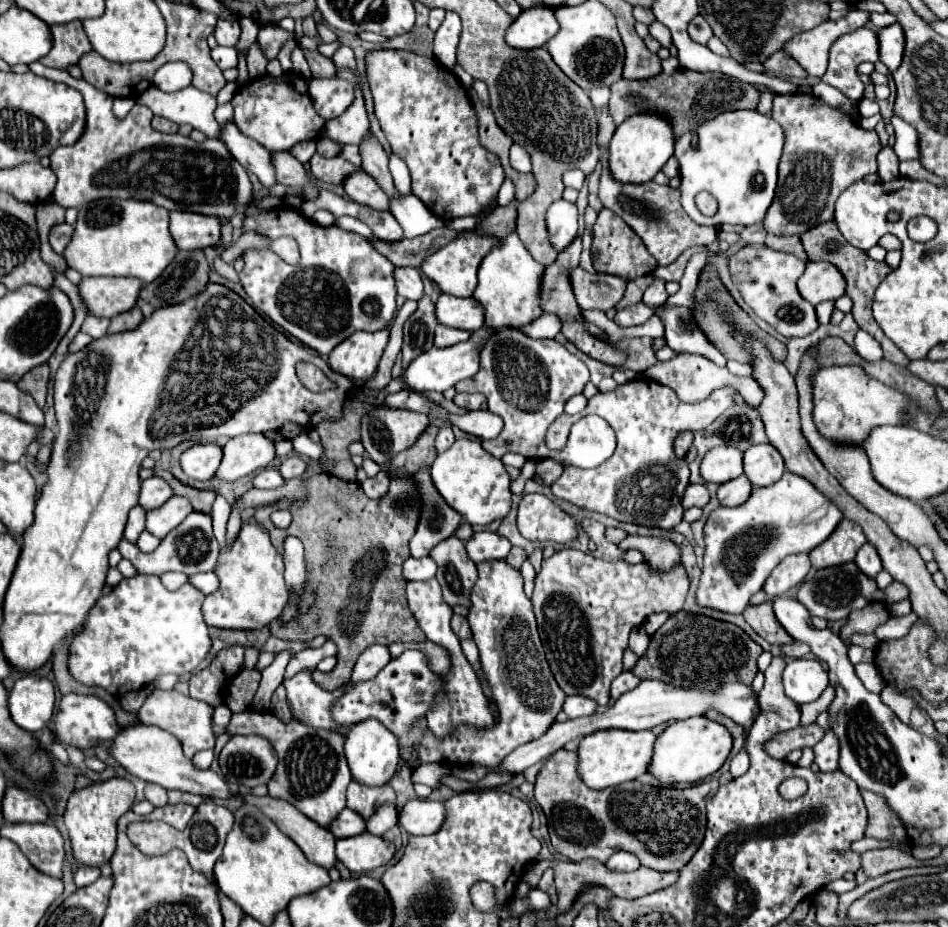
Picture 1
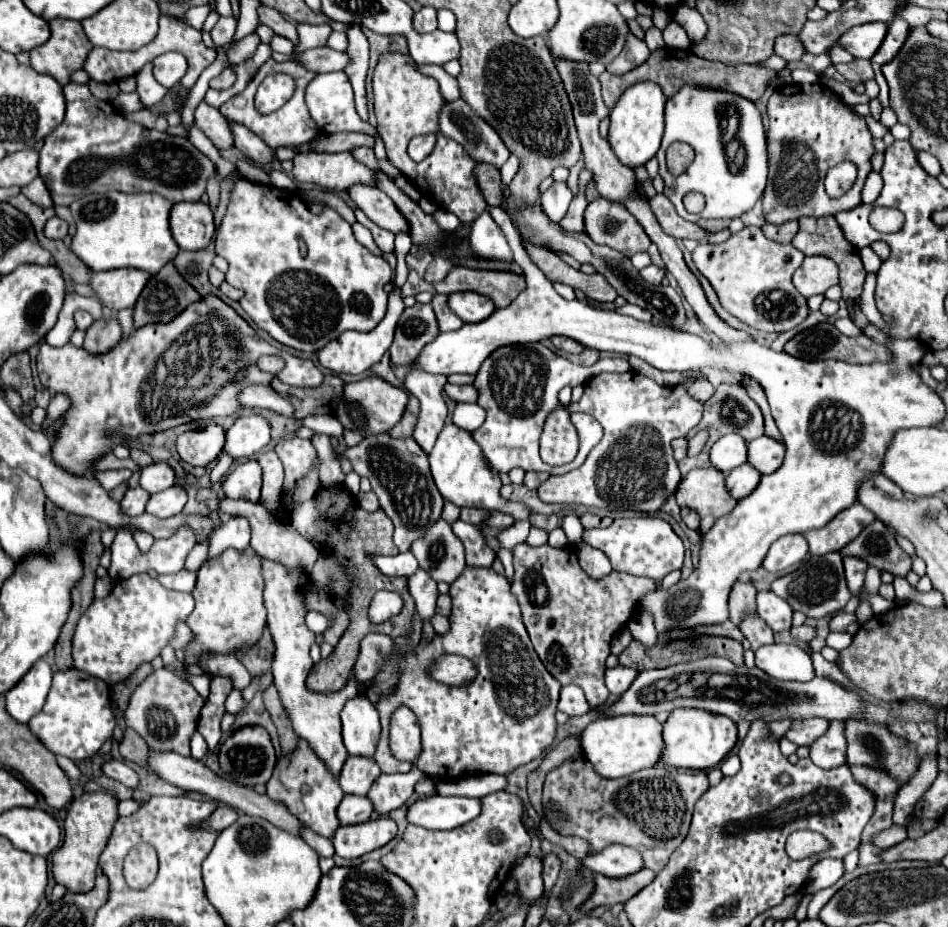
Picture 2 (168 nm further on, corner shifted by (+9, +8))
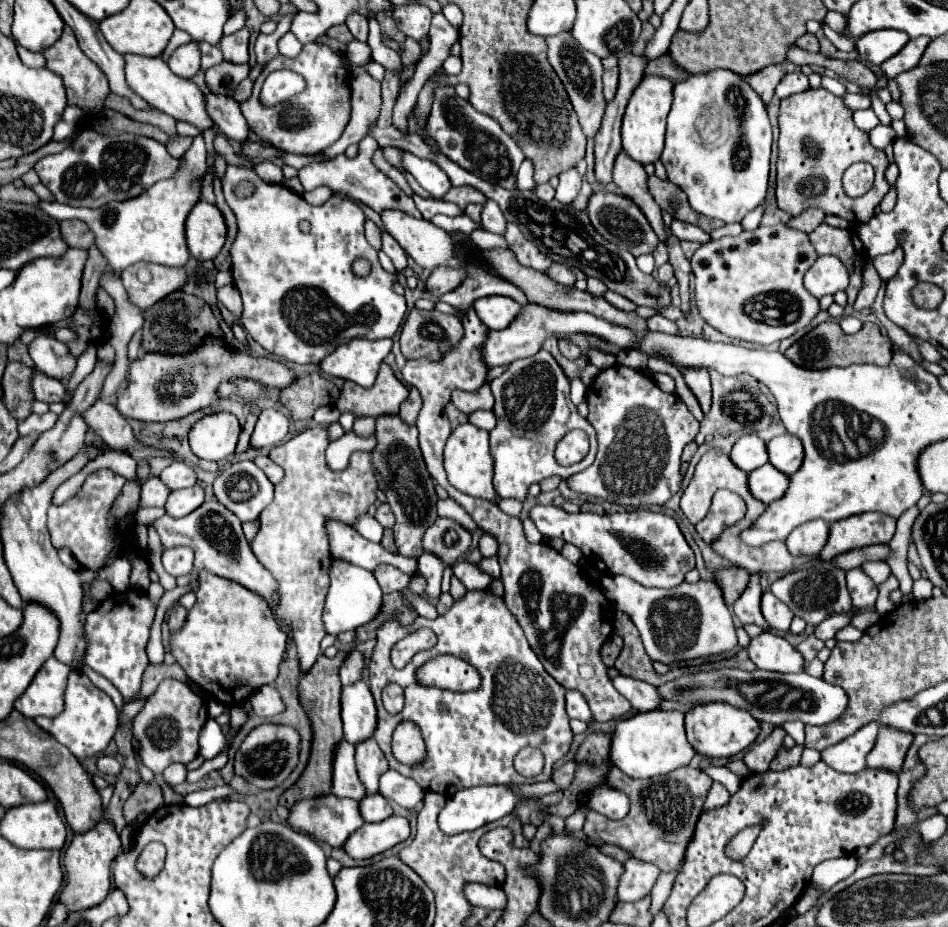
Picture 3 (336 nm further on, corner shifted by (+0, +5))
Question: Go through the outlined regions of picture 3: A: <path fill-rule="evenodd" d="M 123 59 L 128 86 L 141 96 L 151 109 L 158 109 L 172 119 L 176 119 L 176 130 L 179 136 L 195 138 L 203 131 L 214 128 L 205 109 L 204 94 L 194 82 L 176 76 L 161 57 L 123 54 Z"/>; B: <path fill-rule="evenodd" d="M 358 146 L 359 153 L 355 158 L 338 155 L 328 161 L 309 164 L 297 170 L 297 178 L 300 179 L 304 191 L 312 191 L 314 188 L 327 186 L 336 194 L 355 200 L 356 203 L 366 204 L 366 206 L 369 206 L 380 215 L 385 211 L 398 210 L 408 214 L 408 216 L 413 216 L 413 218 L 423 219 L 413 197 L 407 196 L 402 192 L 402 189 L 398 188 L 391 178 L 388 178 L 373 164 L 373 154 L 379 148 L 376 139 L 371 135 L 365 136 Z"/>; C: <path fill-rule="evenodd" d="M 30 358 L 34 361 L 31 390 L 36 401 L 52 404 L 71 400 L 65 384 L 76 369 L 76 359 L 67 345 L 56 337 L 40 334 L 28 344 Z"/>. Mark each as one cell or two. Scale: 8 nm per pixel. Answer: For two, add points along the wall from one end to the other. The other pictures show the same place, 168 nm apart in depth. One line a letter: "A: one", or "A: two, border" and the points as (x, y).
A: two, border (177, 121), (187, 121), (196, 125), (202, 131)
B: one
C: two, border (34, 367), (44, 374), (55, 377), (65, 383)

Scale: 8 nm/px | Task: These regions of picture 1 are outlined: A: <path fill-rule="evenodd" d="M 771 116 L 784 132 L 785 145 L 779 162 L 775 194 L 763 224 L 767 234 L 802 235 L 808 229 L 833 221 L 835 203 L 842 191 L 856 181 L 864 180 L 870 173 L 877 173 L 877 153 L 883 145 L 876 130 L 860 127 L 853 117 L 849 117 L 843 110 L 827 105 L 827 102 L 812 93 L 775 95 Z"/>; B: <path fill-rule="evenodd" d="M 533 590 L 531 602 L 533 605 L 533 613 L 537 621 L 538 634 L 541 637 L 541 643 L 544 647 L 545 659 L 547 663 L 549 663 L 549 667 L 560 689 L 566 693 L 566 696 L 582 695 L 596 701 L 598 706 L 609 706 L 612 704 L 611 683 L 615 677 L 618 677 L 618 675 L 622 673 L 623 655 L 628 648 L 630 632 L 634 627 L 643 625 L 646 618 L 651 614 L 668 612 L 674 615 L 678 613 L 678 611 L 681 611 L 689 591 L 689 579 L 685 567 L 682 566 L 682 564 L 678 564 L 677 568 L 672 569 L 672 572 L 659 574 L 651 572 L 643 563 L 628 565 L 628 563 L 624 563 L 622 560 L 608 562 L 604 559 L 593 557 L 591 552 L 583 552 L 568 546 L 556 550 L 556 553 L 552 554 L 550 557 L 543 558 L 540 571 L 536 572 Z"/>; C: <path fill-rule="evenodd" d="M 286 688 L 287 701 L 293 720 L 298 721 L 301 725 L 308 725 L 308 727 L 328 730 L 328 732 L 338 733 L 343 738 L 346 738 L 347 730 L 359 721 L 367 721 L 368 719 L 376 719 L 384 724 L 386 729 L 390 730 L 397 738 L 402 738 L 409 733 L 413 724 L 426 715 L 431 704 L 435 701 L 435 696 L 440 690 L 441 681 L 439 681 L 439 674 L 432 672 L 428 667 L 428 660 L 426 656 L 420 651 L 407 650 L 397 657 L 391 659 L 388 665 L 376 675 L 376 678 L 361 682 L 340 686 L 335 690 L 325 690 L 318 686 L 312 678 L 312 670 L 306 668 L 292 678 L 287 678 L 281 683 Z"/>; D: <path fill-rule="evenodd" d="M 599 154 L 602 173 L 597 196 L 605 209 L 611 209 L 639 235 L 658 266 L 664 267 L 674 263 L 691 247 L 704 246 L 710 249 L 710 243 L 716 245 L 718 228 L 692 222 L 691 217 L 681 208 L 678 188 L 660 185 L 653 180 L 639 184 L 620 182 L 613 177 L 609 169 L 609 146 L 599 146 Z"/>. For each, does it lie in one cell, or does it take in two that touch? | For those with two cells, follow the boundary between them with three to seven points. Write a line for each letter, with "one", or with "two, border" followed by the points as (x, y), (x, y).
A: one
B: one
C: two, border (347, 687), (330, 710), (333, 719), (346, 730)
D: one

